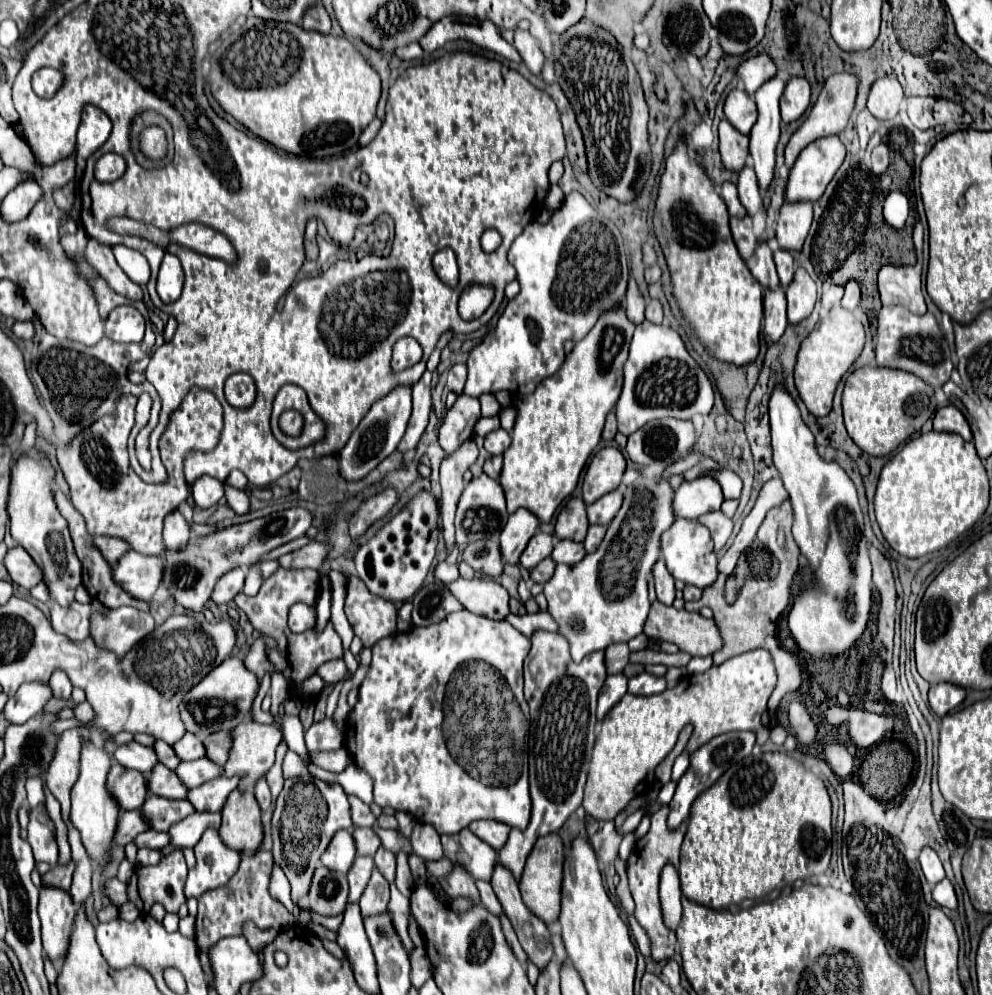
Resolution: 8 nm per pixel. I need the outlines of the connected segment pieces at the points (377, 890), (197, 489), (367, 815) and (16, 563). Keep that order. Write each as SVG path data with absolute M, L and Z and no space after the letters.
M375 868L371 874L371 880L359 900L361 914L379 914L379 910L387 910L389 904L389 882L383 878L383 874Z
M201 476L193 482L193 498L201 508L215 506L223 498L223 484L217 478Z
M349 796L349 802L351 802L351 814L353 814L353 824L359 828L359 826L367 826L371 828L375 824L375 816L371 812L371 808L361 802L357 796Z
M15 546L7 552L3 560L11 580L23 588L33 588L41 582L41 570L33 564L33 558L21 546Z

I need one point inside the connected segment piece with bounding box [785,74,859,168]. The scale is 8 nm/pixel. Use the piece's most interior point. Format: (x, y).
(831, 112)

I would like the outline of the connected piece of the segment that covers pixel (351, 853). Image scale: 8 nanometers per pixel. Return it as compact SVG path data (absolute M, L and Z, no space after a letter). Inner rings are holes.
M339 830L321 856L321 864L335 872L347 872L355 860L355 844L351 832Z

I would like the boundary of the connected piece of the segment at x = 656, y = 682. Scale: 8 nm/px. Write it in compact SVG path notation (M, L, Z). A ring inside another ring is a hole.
M641 672L629 678L629 694L651 696L651 694L659 694L661 690L665 690L665 678L651 676L649 672Z

